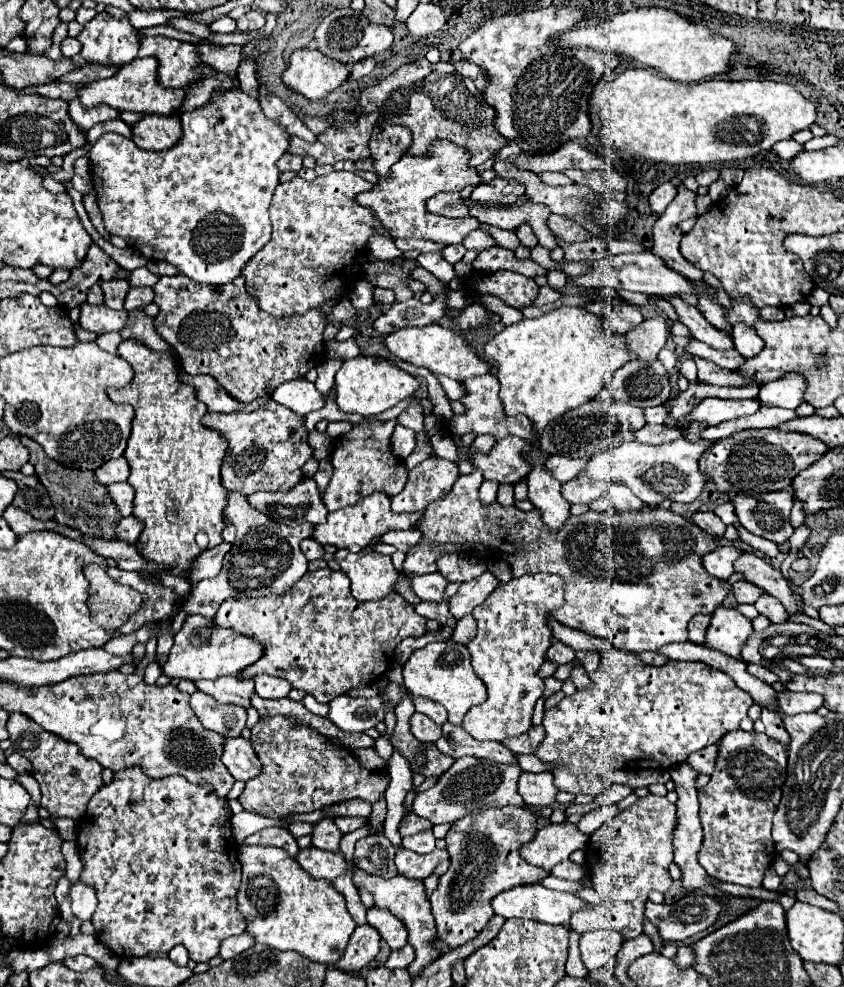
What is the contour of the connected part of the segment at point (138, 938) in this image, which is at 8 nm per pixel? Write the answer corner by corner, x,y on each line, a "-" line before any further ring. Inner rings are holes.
126,768
126,770
114,772
112,782
104,784
90,800
86,814
80,818
78,840
76,840
78,850
80,850
80,860
84,864
80,880
94,886
96,896
98,896
98,908
92,914
96,938
120,958
146,956
150,952
168,952
168,948
176,946
176,944
182,944
190,952
190,958
194,962
210,962
214,956
218,956
222,940
226,940
228,936
234,936
234,934
242,934
246,930
246,920
236,908
236,892
238,892
238,884
240,884
242,866
238,864
238,850
236,850
238,844
232,836
230,818
232,818
232,810
230,810
226,798
220,798
216,794
214,786
210,786
210,784
206,784
206,786
190,784
182,776
166,776
166,778
154,780
154,778
148,778
140,768

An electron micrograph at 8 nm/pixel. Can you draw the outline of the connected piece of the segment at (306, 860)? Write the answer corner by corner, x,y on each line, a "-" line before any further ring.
302,848
296,854
296,862
312,876
312,878
324,878
324,880
334,880
336,876
344,874
348,868
348,862
344,860
342,854
334,852
322,852
320,848

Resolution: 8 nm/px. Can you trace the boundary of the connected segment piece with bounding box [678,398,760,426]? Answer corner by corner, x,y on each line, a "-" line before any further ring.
706,398
698,408
694,408
692,416
688,416
686,420
680,420
680,426
686,426
694,420
700,422
708,422
710,426
720,424
724,420
734,420
740,416
750,416
754,412
758,412
760,402
754,400
720,400
720,398

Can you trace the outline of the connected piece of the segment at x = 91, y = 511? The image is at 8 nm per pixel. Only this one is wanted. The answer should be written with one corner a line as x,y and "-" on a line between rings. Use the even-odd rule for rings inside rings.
22,438
22,444
30,450
30,464
36,466
36,476
42,482
42,486
48,490
48,496
52,498
52,504
56,508
54,520
58,524
76,528
82,534
90,534
90,536
96,536
102,540
118,540
114,528
122,520
122,516
120,516
116,504
108,496
108,488
104,484
96,482
94,472
70,468
68,476
66,476
66,468
62,468
62,464
58,464
54,460
48,460
40,444
36,444
30,438

